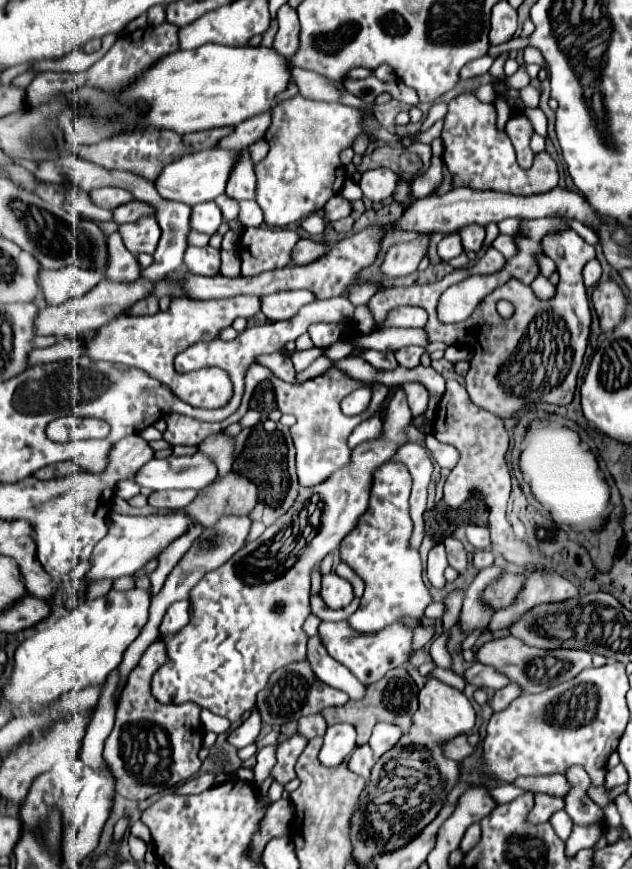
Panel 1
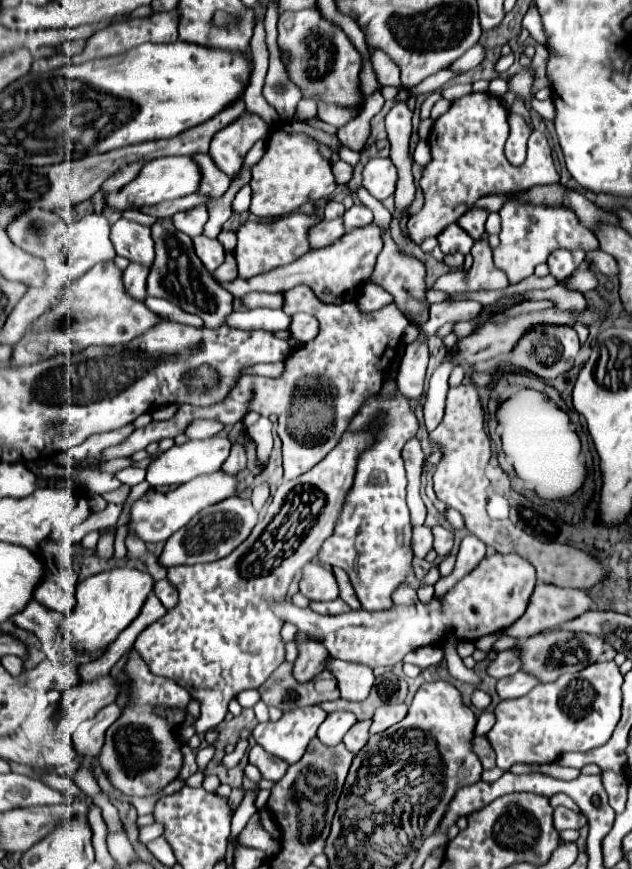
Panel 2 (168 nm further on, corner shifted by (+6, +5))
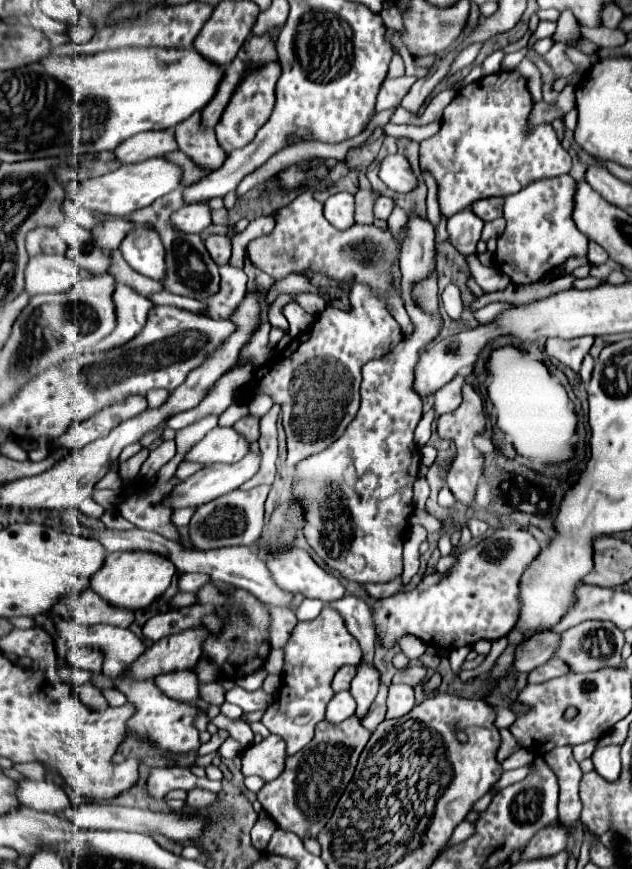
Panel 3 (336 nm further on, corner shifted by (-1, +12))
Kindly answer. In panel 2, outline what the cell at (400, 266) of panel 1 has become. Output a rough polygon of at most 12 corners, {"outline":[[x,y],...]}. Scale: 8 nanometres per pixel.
{"outline":[[491,93],[433,123],[425,205],[409,235],[457,221],[485,195],[559,183],[543,133],[527,161],[503,153],[509,113]]}

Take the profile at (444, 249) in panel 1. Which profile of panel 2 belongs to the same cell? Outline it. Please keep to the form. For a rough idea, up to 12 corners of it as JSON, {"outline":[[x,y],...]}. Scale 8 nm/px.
{"outline":[[457,223],[437,235],[445,255],[471,251],[473,243]]}

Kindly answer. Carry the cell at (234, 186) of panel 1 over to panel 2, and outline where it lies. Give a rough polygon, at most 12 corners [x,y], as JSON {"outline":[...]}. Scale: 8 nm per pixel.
{"outline":[[245,113],[213,135],[209,155],[233,177],[247,151],[267,135]]}

